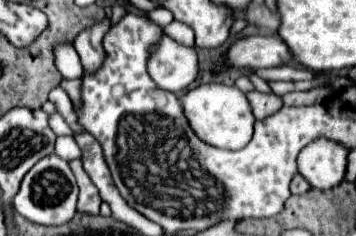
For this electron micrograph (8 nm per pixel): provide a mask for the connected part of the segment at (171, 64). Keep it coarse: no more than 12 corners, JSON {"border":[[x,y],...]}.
{"border":[[162,33],[148,75],[180,93],[198,73],[198,57]]}

